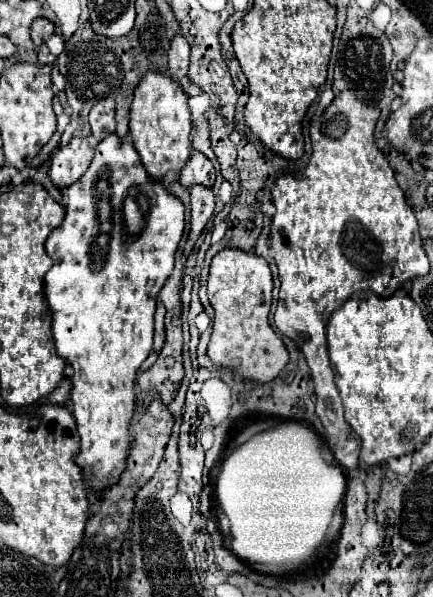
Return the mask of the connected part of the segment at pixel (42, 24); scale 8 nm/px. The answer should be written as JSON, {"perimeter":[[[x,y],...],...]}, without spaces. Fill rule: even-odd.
{"perimeter":[[[37,17],[37,19],[31,23],[31,39],[33,39],[33,43],[35,43],[37,47],[43,45],[53,33],[55,33],[55,25],[53,25],[49,19]]]}

